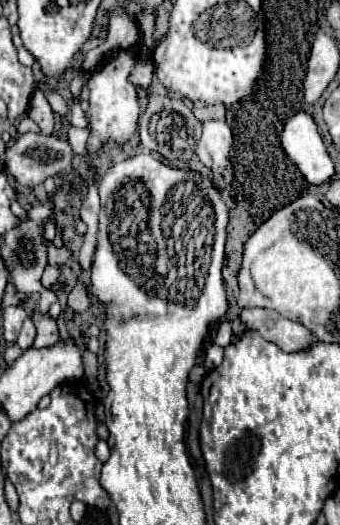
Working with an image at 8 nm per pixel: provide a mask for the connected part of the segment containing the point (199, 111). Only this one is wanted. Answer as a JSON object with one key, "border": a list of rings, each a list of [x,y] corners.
{"border":[[[202,102],[194,104],[194,116],[202,124],[204,124],[204,120],[218,120],[218,118],[222,118],[224,112],[226,112],[224,106],[204,106]]]}

